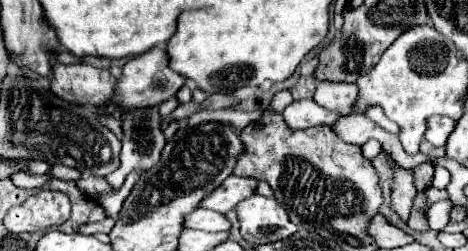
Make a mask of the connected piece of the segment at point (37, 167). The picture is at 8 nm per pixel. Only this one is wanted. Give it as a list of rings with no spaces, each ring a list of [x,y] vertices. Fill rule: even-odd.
[[[31,159],[26,162],[26,173],[29,175],[41,175],[41,174],[46,174],[50,167],[50,163],[47,163],[46,161],[38,160],[38,159]]]

